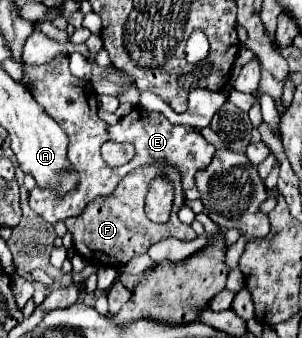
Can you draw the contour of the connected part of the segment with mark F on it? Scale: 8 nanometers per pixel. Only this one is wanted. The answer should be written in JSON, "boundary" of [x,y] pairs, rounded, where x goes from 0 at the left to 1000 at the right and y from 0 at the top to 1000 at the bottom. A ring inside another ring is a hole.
{"boundary":[[[467,494],[434,506],[381,559],[381,571],[368,583],[354,583],[354,595],[328,595],[328,607],[301,607],[301,618],[275,624],[275,642],[242,642],[222,648],[222,683],[242,695],[242,737],[295,778],[315,784],[315,766],[328,772],[328,784],[374,784],[374,790],[407,790],[434,760],[487,749],[487,737],[507,719],[526,719],[533,707],[553,701],[586,701],[599,713],[632,713],[652,701],[652,689],[632,678],[632,666],[613,666],[586,648],[586,624],[613,607],[613,583],[599,565],[599,512],[573,494]],[[526,512],[553,518],[560,536],[579,547],[579,601],[573,601],[573,624],[566,624],[566,648],[553,666],[513,666],[500,654],[487,654],[480,630],[474,630],[474,595],[487,577],[487,547],[526,524]]]}

